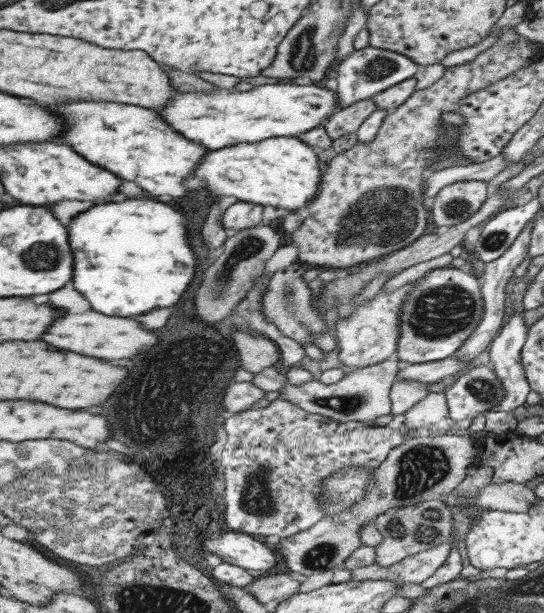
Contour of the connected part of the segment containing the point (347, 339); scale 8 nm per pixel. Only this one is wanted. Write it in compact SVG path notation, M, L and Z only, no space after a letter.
M412 280L393 292L382 292L380 289L373 298L358 304L348 318L337 318L335 321L335 334L338 343L337 357L342 364L352 368L362 368L386 360L397 348L399 335L398 315L402 299L408 291L416 285Z

